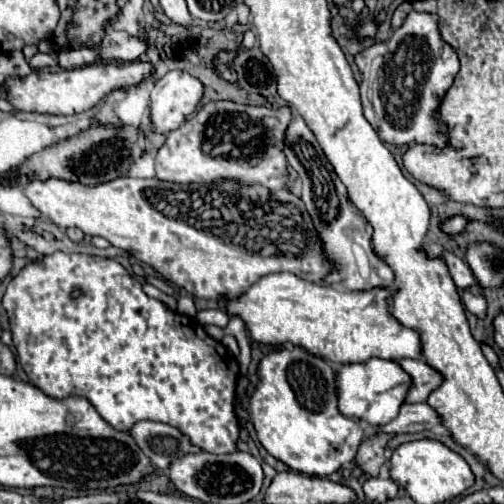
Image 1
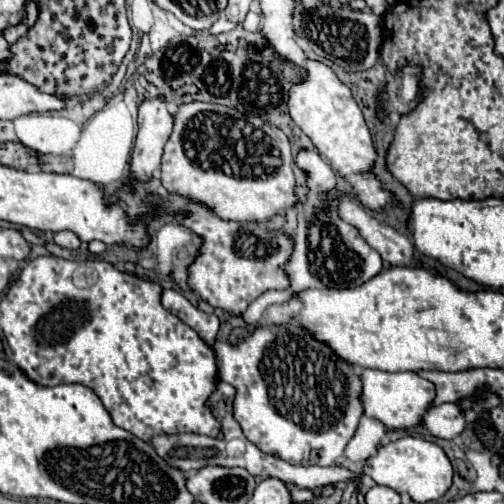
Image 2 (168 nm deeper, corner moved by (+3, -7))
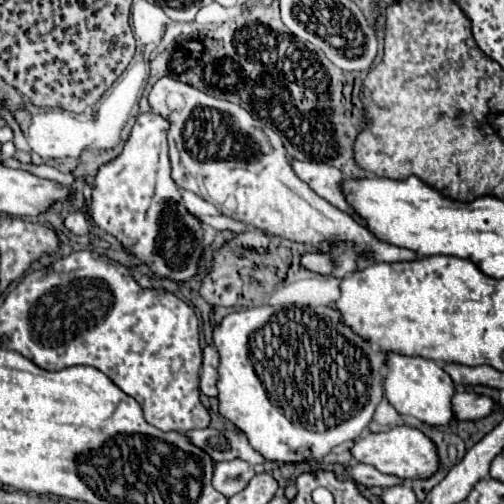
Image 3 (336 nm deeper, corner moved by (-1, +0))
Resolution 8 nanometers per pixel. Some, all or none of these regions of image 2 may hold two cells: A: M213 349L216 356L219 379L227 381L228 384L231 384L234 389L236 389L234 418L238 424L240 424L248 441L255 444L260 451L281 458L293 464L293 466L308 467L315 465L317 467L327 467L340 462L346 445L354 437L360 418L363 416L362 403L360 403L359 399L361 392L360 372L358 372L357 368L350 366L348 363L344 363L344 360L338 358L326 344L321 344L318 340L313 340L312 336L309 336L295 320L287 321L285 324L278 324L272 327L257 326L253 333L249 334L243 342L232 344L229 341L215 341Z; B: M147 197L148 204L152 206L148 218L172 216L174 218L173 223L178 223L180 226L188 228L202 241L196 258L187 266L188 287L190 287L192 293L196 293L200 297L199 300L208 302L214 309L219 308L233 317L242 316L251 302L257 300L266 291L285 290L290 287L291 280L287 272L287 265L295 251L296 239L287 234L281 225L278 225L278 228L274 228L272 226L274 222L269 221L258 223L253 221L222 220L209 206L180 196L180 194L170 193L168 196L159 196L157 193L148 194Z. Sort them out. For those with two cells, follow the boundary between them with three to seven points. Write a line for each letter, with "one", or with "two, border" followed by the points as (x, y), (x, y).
A: one
B: one

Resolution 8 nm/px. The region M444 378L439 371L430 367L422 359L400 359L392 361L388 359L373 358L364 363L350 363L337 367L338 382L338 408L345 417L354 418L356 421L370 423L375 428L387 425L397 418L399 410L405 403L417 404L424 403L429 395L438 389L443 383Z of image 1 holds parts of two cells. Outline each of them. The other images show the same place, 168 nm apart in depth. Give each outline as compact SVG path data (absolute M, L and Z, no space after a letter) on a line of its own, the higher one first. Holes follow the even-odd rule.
M380 358L337 367L337 382L340 413L356 421L363 420L378 429L397 418L412 387L411 375L399 363Z
M400 359L396 362L412 377L412 387L411 390L408 390L406 403L426 402L429 395L438 389L444 381L443 375L430 367L425 360Z

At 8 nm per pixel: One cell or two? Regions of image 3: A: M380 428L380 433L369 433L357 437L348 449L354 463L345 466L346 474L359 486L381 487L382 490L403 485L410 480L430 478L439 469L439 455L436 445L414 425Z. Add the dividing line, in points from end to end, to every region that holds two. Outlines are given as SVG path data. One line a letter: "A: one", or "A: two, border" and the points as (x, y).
A: two, border (354, 462), (370, 464), (381, 472), (399, 477), (404, 482)

